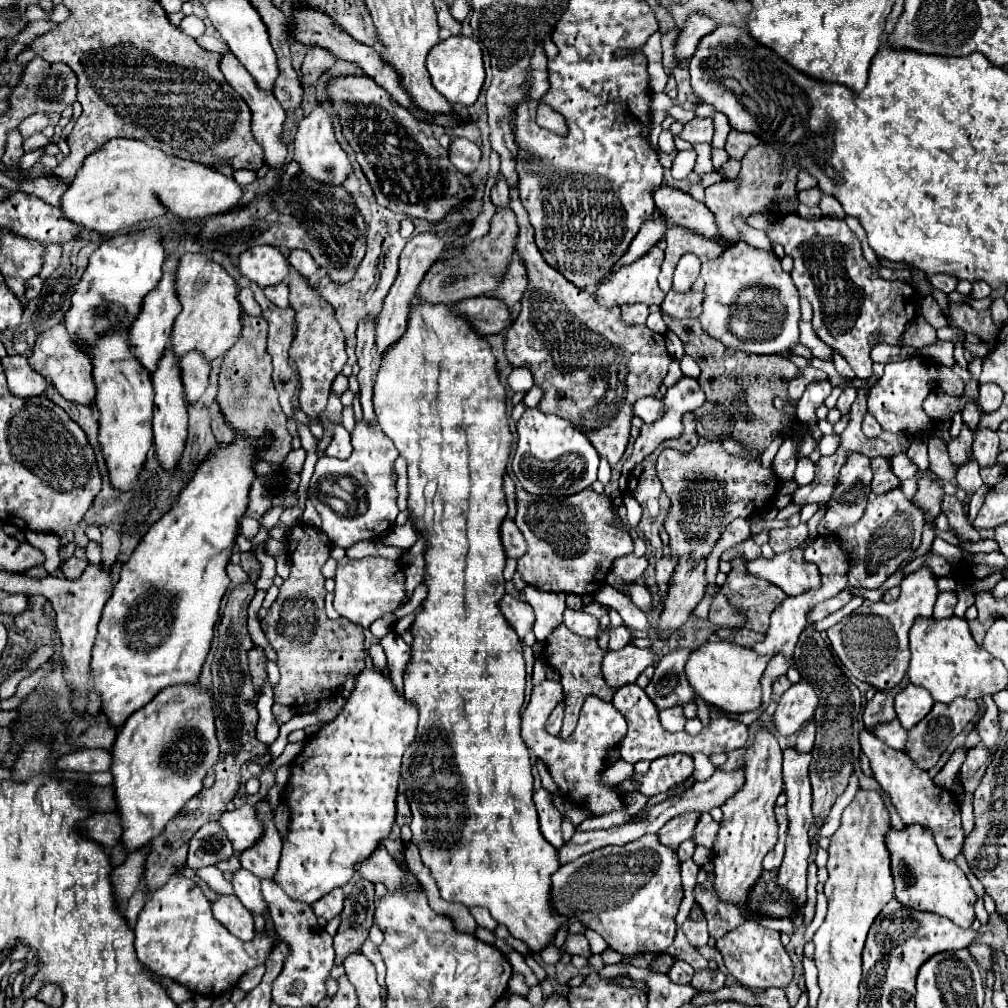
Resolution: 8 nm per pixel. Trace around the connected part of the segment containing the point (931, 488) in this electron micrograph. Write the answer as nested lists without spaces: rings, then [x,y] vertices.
[[[928,477],[918,479],[918,489],[914,495],[914,505],[924,511],[926,519],[936,519],[940,513],[940,497],[944,495],[944,491],[940,489],[938,483],[930,481]]]

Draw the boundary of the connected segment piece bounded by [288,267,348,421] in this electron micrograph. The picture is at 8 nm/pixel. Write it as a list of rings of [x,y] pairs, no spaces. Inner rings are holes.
[[[292,267],[288,275],[288,287],[290,287],[290,307],[296,311],[296,325],[298,325],[296,337],[290,347],[290,359],[294,361],[300,375],[300,405],[310,421],[318,421],[326,409],[330,385],[348,361],[344,333],[334,317],[336,309],[324,297],[320,297],[312,289],[312,285]]]

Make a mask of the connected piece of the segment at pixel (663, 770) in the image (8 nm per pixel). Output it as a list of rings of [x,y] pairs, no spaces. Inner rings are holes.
[[[668,755],[650,763],[646,775],[632,775],[632,781],[638,783],[638,791],[644,795],[658,795],[670,789],[676,783],[686,781],[694,771],[692,757],[688,755]]]

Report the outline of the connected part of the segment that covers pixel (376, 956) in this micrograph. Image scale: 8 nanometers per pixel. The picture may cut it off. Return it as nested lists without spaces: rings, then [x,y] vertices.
[[[368,939],[368,941],[364,941],[364,945],[362,945],[362,949],[360,949],[372,963],[374,963],[374,967],[376,967],[376,971],[378,971],[378,983],[381,987],[386,989],[385,976],[386,976],[386,967],[382,957],[380,957],[380,951],[378,951],[378,947]]]

